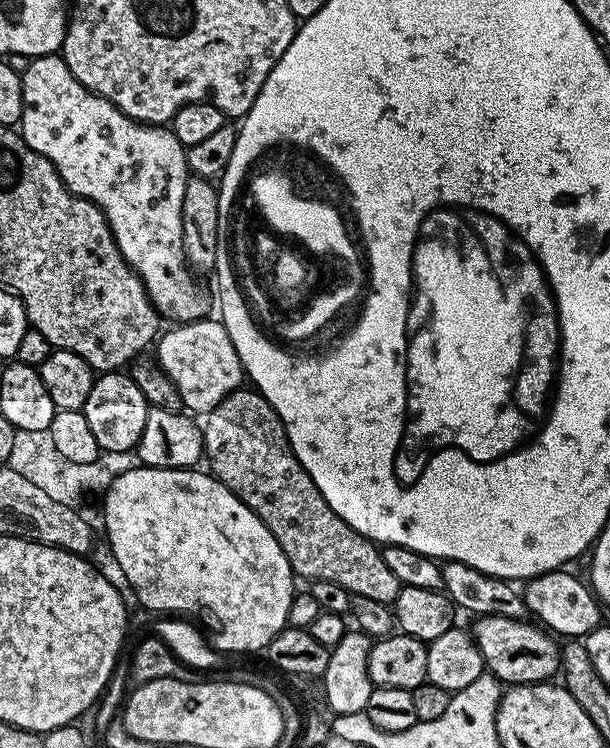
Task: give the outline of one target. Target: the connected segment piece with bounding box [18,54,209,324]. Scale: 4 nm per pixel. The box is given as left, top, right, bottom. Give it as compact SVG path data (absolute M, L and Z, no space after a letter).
M53 54L51 56L37 56L29 59L27 64L28 69L23 69L20 78L22 82L22 102L24 105L22 106L18 131L30 146L30 150L42 154L56 167L58 174L62 178L62 182L67 186L70 192L73 192L75 196L81 196L90 202L94 202L104 211L104 217L108 219L112 237L116 239L116 245L122 254L122 258L138 274L138 278L144 284L144 289L150 298L150 302L165 321L172 320L168 322L189 324L195 320L205 319L205 317L209 315L208 296L206 293L199 292L199 290L196 289L195 278L197 279L197 277L194 275L193 269L189 268L188 259L184 253L184 238L182 236L182 194L186 194L186 182L190 175L188 170L188 153L184 144L178 142L178 138L174 138L171 127L161 126L159 124L140 124L137 120L132 120L126 114L122 114L122 110L118 110L118 106L114 106L106 98L102 98L98 94L94 94L90 91L86 86L82 86L82 82L78 82L74 78L74 74L70 74L70 70L66 66L63 55Z

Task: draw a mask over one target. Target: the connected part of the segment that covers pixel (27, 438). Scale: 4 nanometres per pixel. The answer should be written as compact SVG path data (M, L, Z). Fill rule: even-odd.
M18 430L14 434L14 447L10 453L7 467L18 470L22 478L34 482L54 502L62 502L62 506L79 508L80 516L86 518L86 522L94 530L103 529L104 518L101 505L92 497L92 471L93 465L82 462L70 462L54 446L54 438L42 430Z

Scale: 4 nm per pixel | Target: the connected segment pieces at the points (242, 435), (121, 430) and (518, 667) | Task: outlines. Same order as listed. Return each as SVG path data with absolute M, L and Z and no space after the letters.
M241 386L232 392L214 410L210 410L202 420L204 434L203 459L208 460L207 471L216 477L217 482L229 488L245 506L257 516L258 519L274 534L278 546L282 546L282 554L290 562L293 573L297 577L305 576L308 582L313 580L325 580L342 586L353 596L362 598L374 598L374 602L382 602L389 606L395 605L402 587L398 578L390 566L386 566L383 551L367 536L358 534L322 498L318 486L306 474L306 470L298 462L298 458L292 453L292 447L288 441L288 435L284 429L284 423L280 421L280 415L266 402L261 392L257 392L248 386Z
M117 370L97 375L90 386L90 398L86 398L82 409L86 422L90 422L90 430L94 438L98 438L98 446L105 453L131 453L142 438L142 429L146 427L146 414L150 405L128 374Z
M481 616L475 622L477 624L471 625L470 631L484 659L484 667L505 685L543 684L561 671L556 641L543 627L528 624L527 619L512 620L500 616Z

